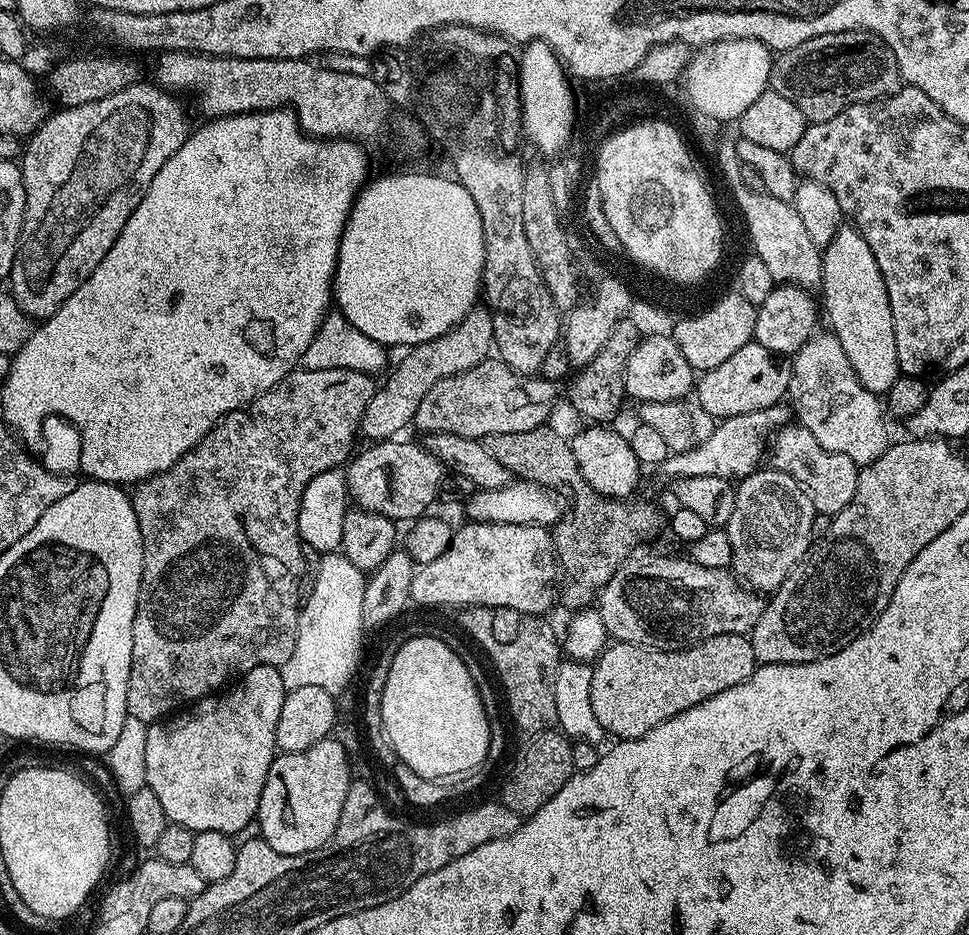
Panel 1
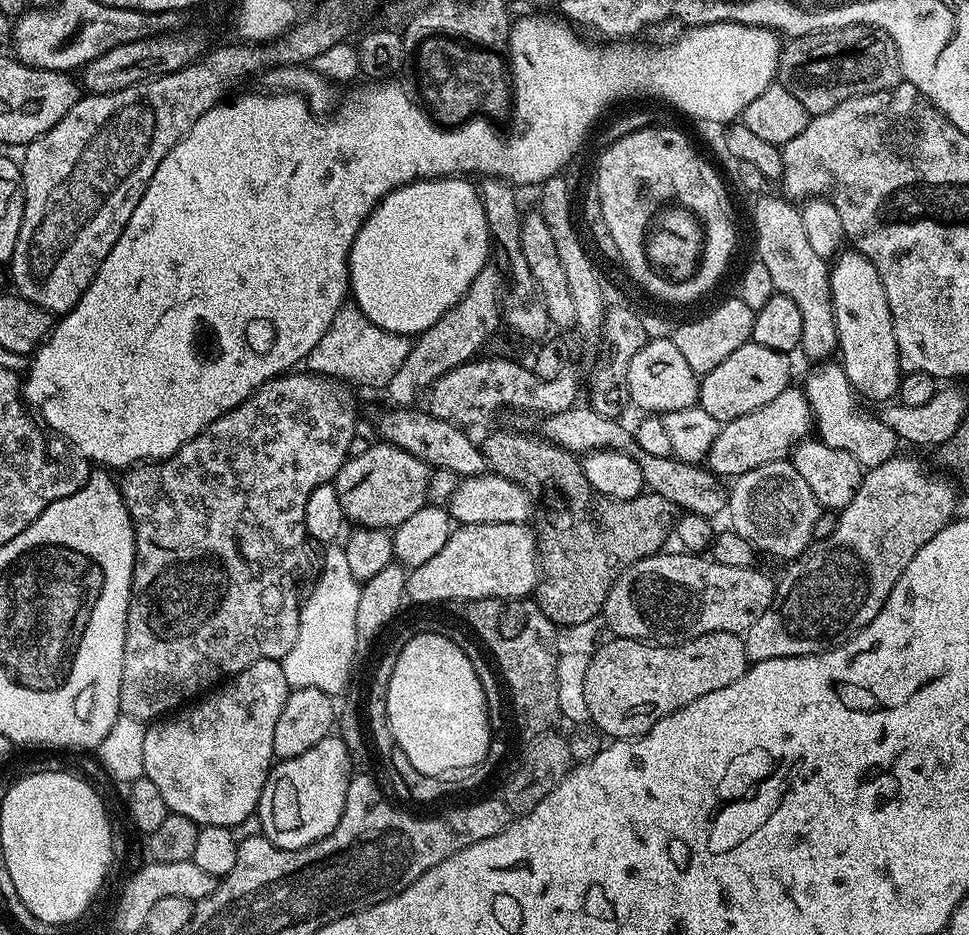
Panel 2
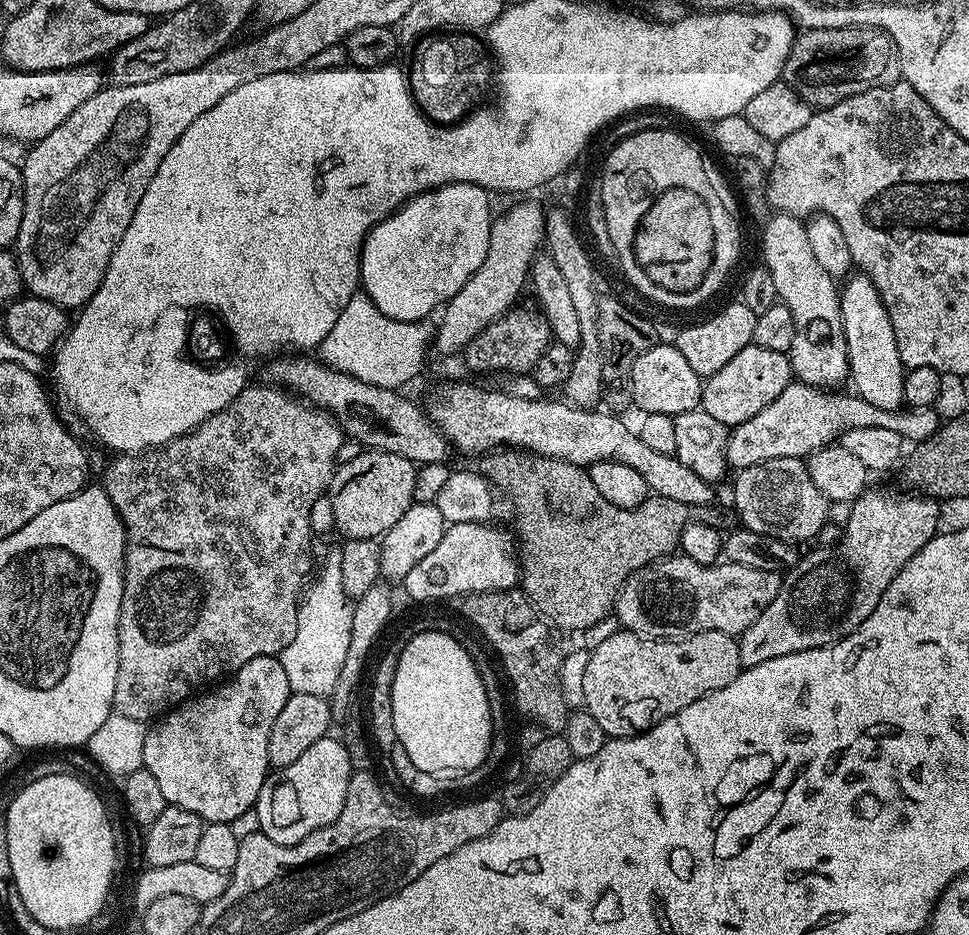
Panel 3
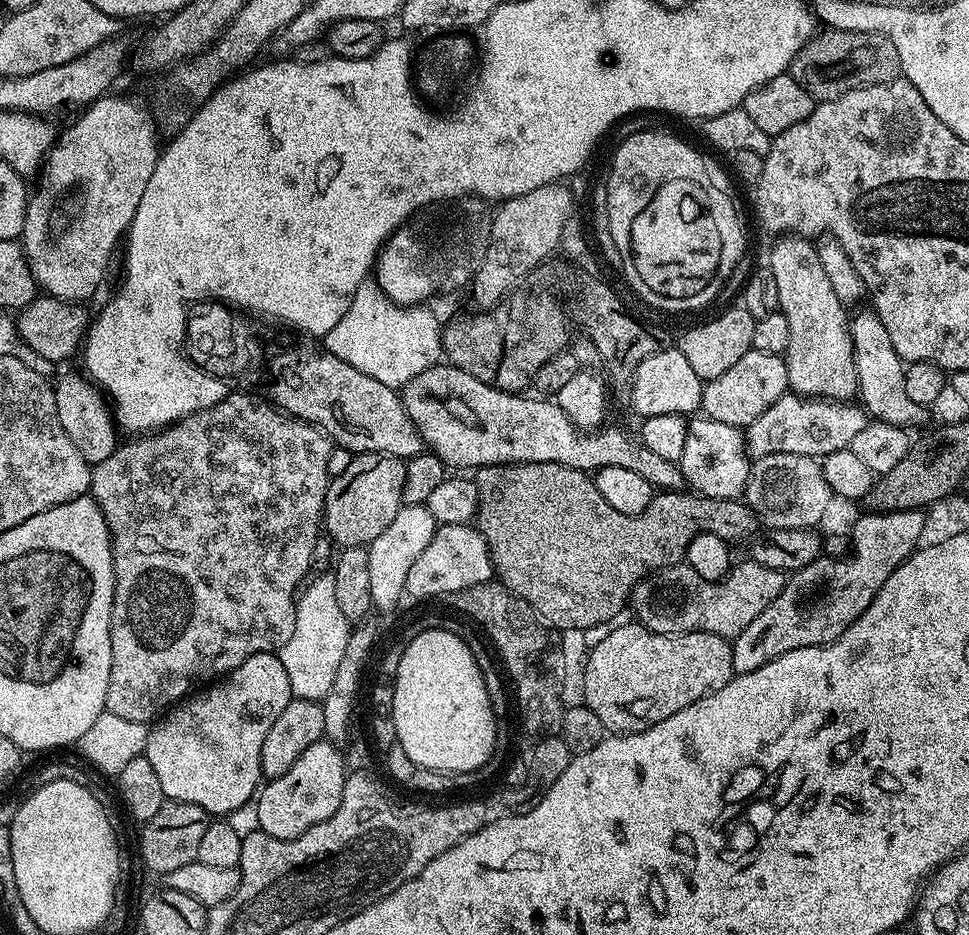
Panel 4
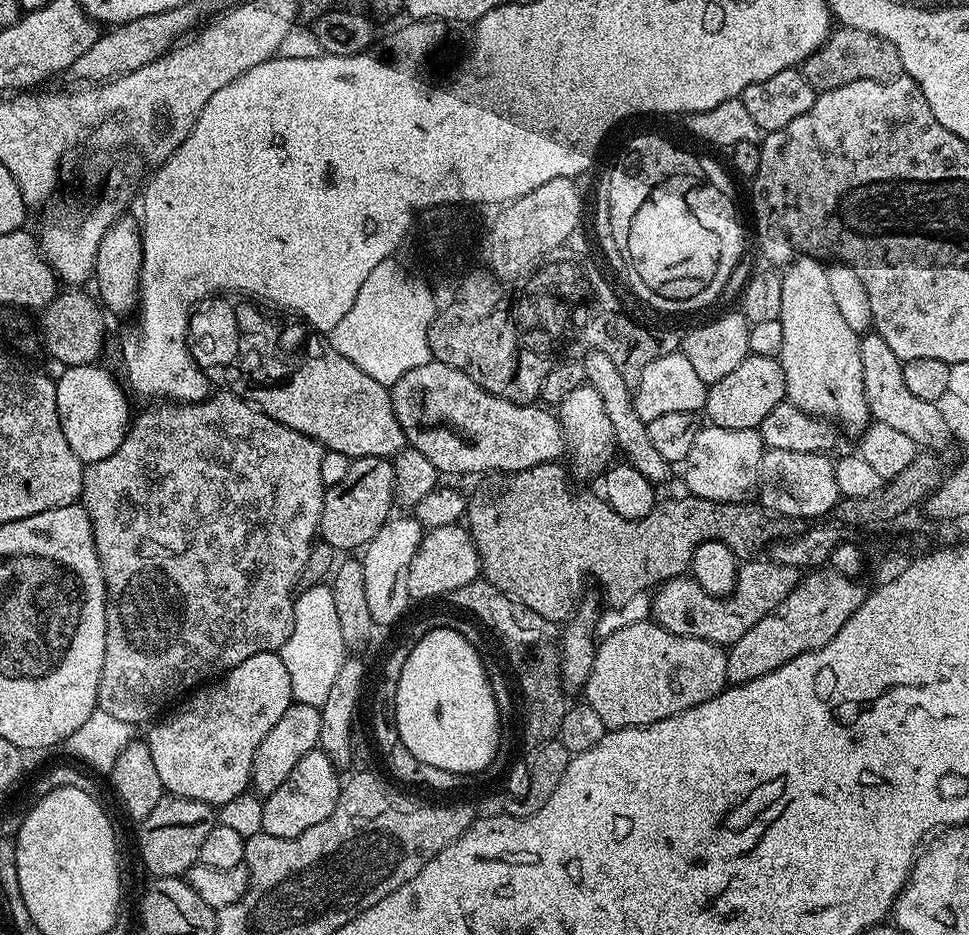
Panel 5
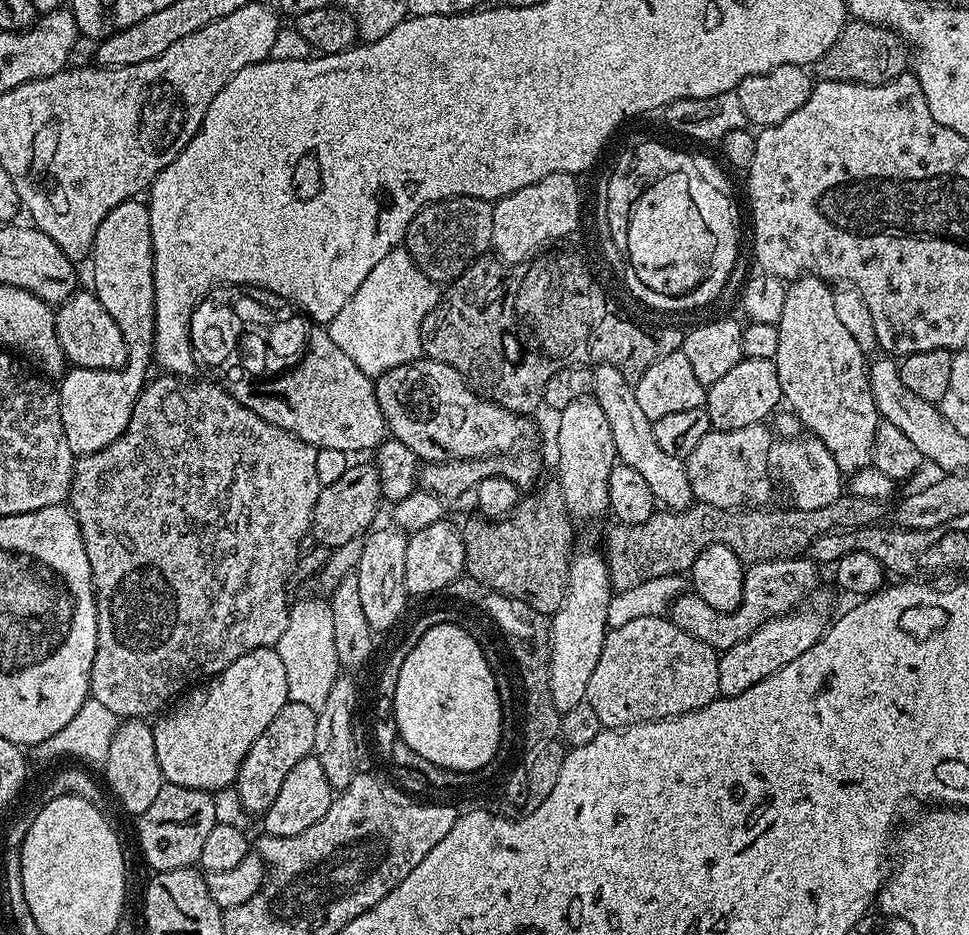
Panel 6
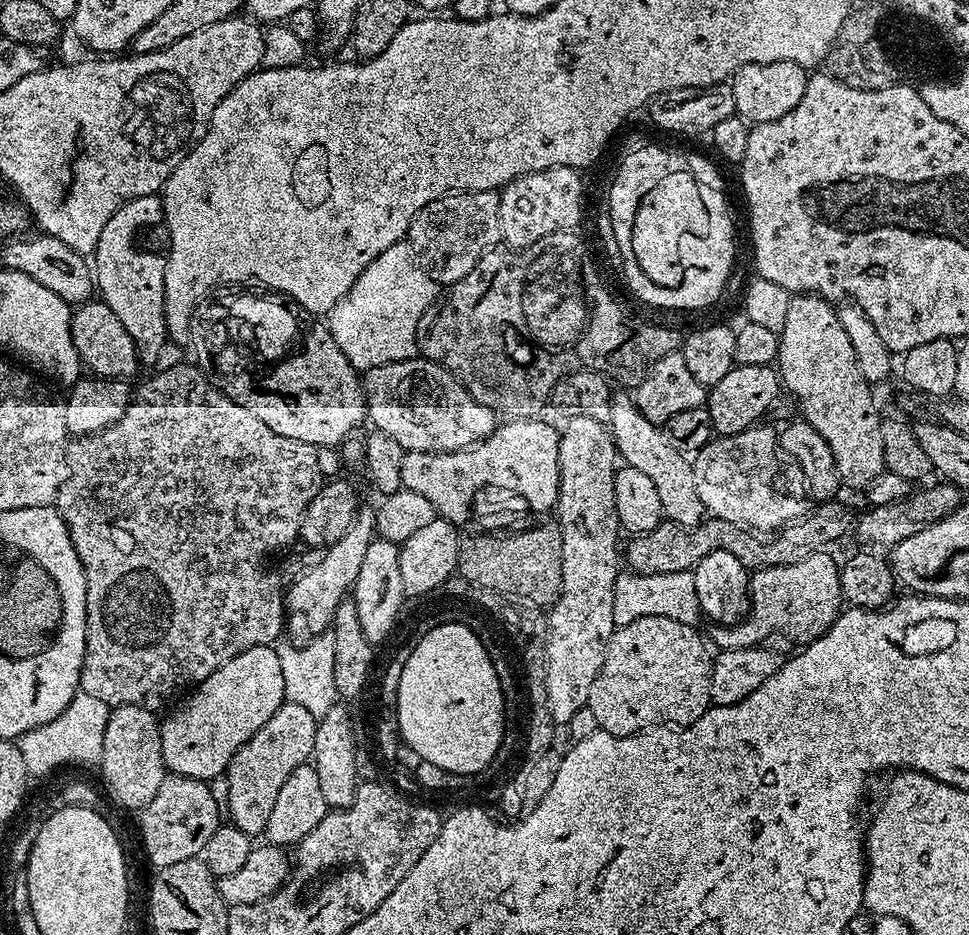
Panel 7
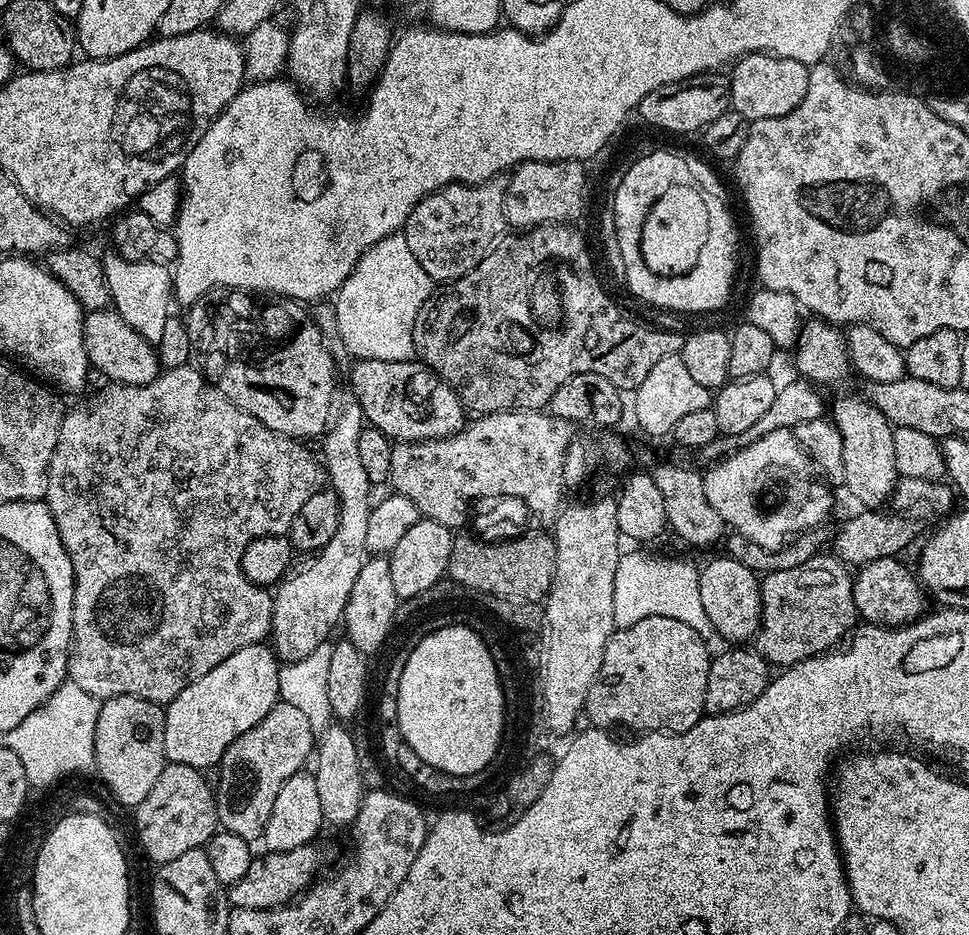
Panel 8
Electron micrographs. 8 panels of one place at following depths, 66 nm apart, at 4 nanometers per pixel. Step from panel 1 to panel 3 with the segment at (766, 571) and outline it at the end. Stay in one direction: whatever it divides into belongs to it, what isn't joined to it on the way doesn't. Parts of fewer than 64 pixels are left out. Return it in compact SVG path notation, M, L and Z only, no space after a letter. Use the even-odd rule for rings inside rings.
M770 458L766 462L758 462L758 466L739 469L735 476L736 481L732 484L732 500L736 503L736 512L740 515L739 523L743 527L770 538L797 542L796 540L811 541L818 534L818 530L822 530L822 526L829 523L830 501L822 494L822 490L818 490L818 486L814 486L814 481L808 473L808 465L803 459Z

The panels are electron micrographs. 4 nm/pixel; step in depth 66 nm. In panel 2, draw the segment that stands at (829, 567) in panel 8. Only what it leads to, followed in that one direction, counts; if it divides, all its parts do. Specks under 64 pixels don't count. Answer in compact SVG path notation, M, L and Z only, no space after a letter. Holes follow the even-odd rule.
M661 550L655 556L634 562L614 582L602 613L602 620L608 623L612 631L609 633L613 637L667 646L677 643L678 638L691 638L711 632L743 634L772 605L777 581L759 572L759 567L722 566L718 561L700 554L689 554L684 550L668 551Z

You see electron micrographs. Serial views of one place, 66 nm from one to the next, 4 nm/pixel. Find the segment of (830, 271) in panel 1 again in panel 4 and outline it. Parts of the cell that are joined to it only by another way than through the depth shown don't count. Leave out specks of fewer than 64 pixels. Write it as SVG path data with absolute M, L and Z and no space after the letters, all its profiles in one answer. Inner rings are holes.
M867 311L853 315L848 322L858 374L859 403L873 421L881 424L920 424L924 420L926 409L906 395L905 361L894 350L894 342L890 342L890 334L886 334L882 318L878 318L875 311Z

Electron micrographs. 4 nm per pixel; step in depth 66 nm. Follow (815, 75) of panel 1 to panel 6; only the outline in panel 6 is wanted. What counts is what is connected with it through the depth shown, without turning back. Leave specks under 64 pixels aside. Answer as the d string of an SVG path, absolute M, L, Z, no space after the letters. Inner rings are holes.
M855 18L845 23L834 46L826 50L814 65L820 80L850 82L851 84L888 84L905 75L910 64L910 52L903 40L883 24L867 24Z

